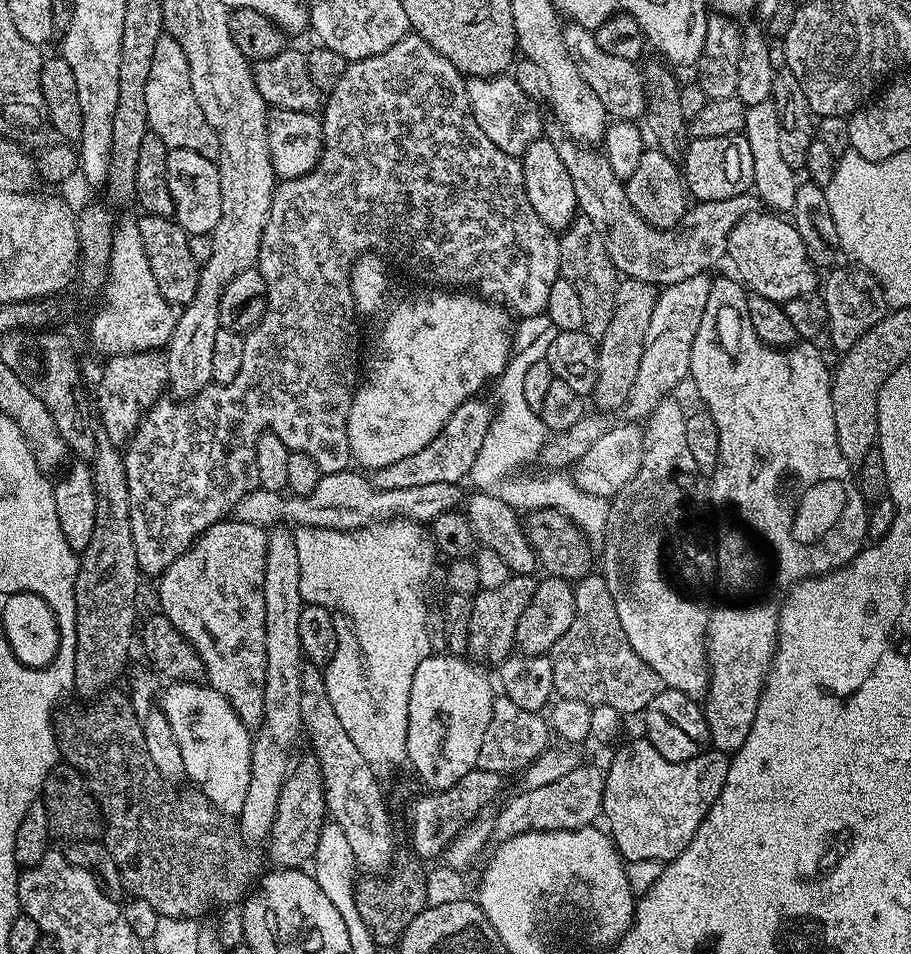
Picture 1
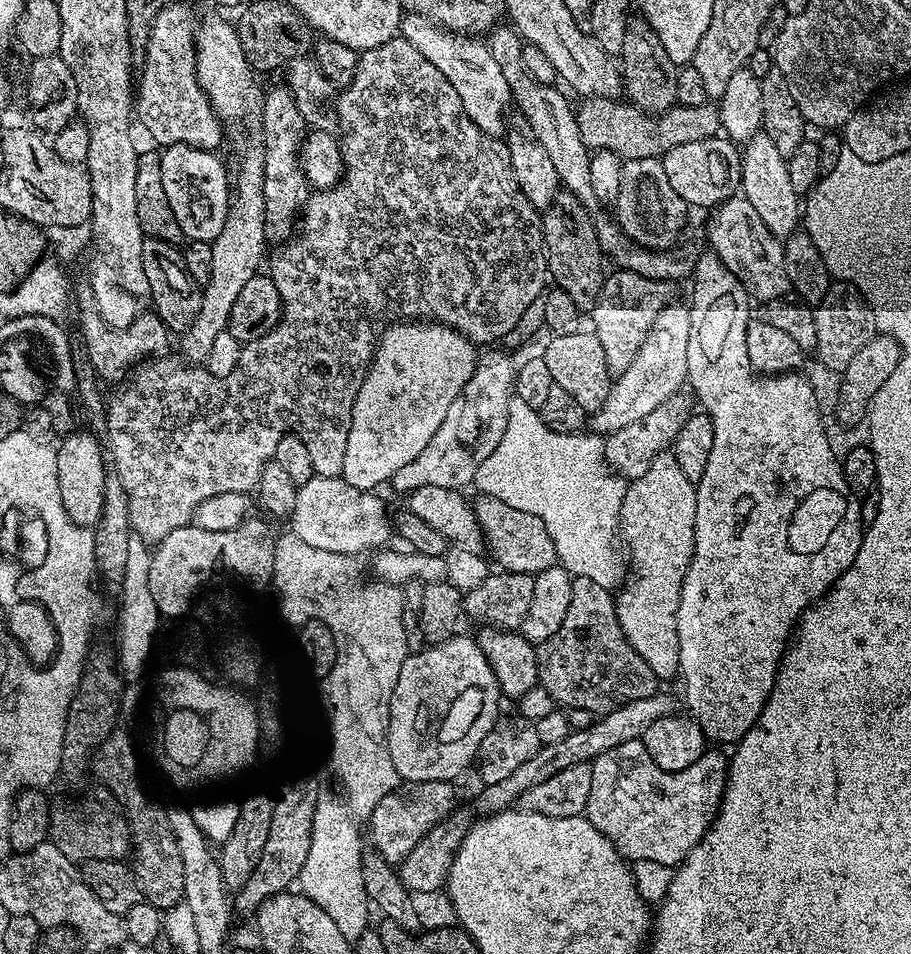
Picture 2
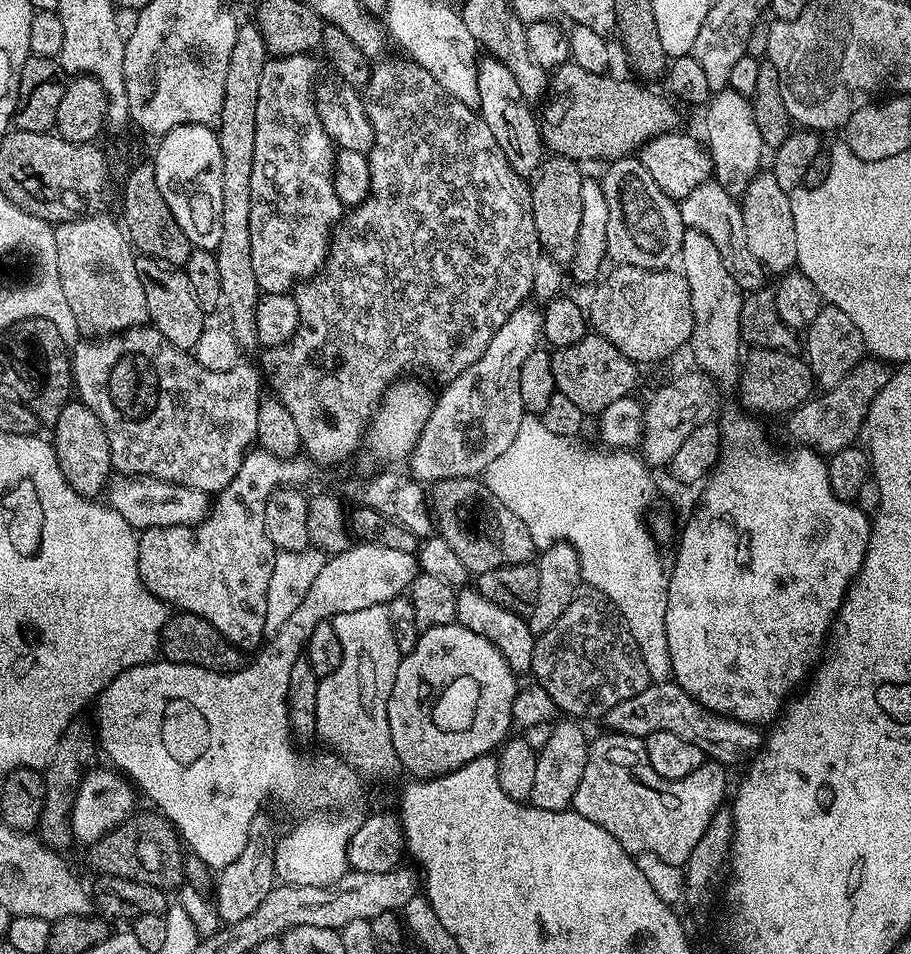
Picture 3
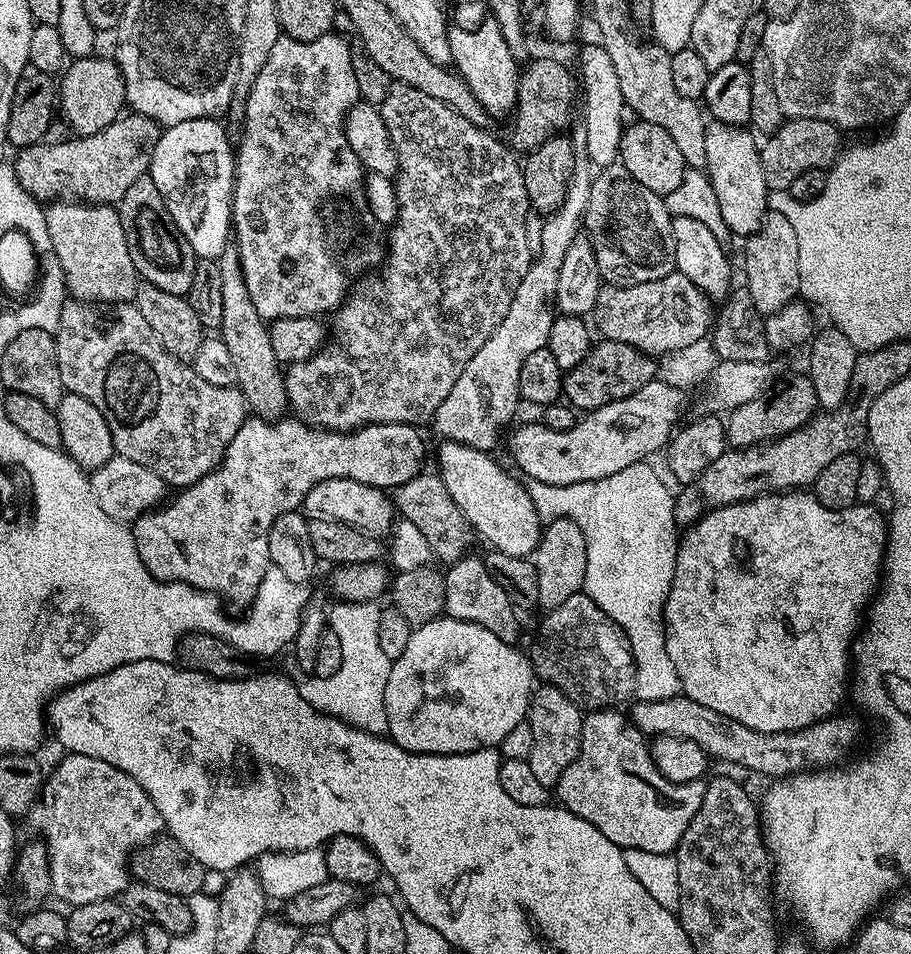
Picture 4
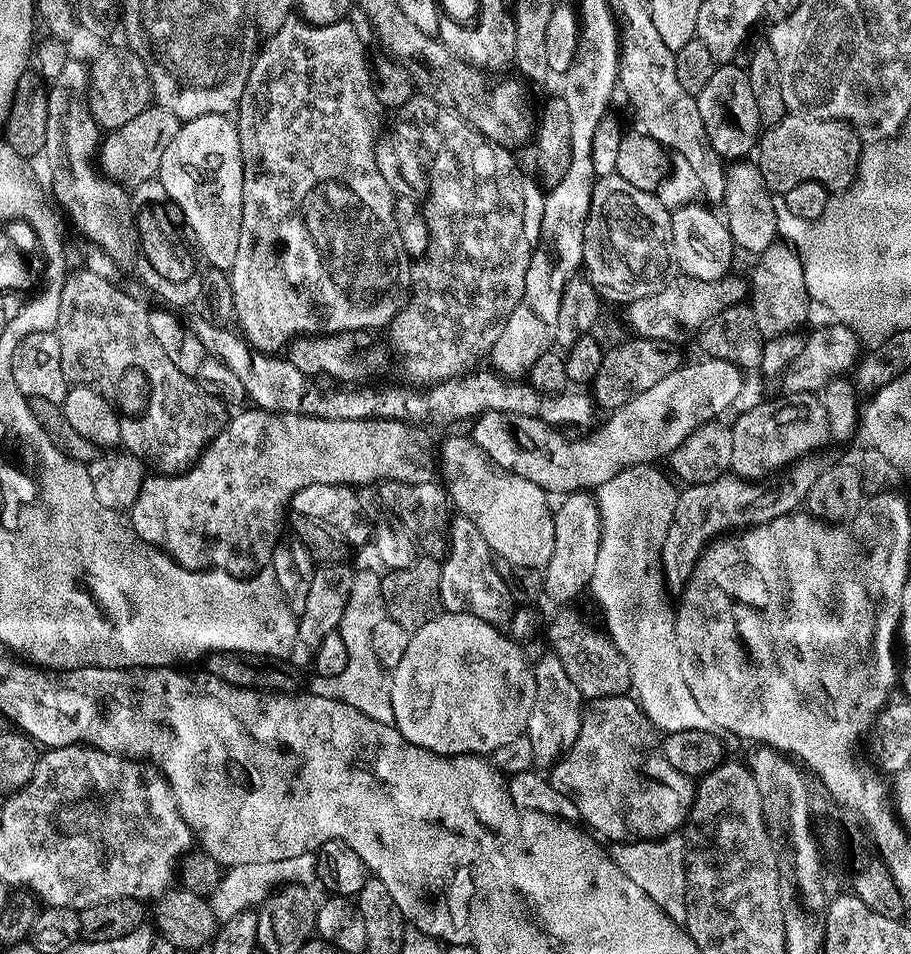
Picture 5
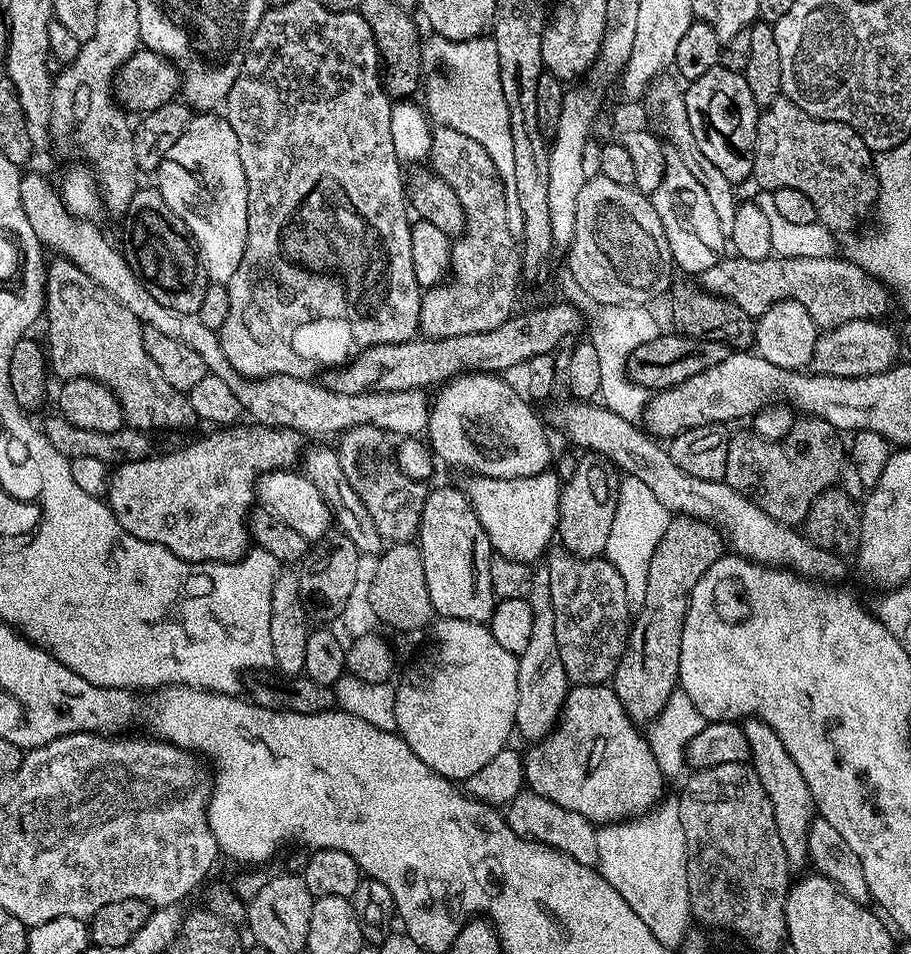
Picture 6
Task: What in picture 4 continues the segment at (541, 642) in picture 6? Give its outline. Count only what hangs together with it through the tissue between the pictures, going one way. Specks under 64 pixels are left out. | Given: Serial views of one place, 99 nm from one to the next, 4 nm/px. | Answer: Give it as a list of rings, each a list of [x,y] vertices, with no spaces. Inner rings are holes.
[[[540,686],[533,691],[532,702],[526,717],[531,730],[533,730],[533,749],[527,758],[530,770],[534,770],[538,782],[548,789],[555,789],[562,774],[572,762],[578,758],[580,743],[582,742],[582,726],[584,716],[582,710],[562,690],[551,686]]]

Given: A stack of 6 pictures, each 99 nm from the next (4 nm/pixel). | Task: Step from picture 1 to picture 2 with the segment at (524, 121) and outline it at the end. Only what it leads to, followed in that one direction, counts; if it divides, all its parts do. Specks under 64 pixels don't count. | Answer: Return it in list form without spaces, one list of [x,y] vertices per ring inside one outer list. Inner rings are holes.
[[[411,14],[401,19],[399,35],[414,46],[418,46],[422,56],[428,62],[434,62],[438,70],[442,70],[446,82],[450,82],[450,86],[458,90],[462,106],[474,122],[474,126],[481,128],[486,136],[500,138],[505,135],[506,117],[509,115],[508,104],[510,108],[513,98],[510,86],[506,86],[506,77],[502,75],[502,66],[494,62],[494,54],[490,54],[483,39],[459,32],[449,32],[439,24],[432,24],[422,16]]]

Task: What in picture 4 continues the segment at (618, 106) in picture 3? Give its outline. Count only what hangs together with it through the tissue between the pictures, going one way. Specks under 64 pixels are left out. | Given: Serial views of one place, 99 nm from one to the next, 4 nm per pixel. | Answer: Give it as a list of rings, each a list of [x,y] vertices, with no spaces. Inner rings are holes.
[[[534,60],[527,65],[528,72],[526,68],[520,73],[516,110],[510,120],[512,133],[506,136],[507,143],[520,154],[532,152],[551,136],[563,133],[568,124],[568,111],[576,96],[578,100],[577,81],[574,76],[572,81],[566,65],[559,64],[556,60]]]

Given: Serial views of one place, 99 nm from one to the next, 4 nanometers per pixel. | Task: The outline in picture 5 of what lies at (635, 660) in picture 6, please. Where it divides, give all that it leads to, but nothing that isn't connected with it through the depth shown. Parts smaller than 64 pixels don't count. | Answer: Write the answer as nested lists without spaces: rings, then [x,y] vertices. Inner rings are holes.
[[[736,474],[716,476],[705,484],[690,484],[681,487],[674,502],[674,518],[670,518],[670,530],[666,530],[666,538],[660,551],[660,571],[664,574],[665,585],[669,589],[683,589],[690,574],[694,570],[701,552],[717,539],[731,524],[736,524],[740,516],[744,522],[760,522],[766,513],[760,504],[760,492],[755,483]]]

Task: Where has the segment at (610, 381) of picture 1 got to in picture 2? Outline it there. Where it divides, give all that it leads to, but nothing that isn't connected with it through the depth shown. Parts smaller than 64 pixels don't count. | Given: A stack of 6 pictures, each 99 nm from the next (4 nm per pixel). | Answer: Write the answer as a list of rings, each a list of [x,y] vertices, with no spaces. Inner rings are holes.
[[[616,270],[613,276],[612,273],[605,275],[604,288],[601,290],[599,298],[596,299],[596,305],[590,309],[590,316],[596,323],[594,331],[598,342],[602,342],[602,351],[606,354],[606,364],[610,366],[612,373],[623,372],[634,361],[638,350],[646,342],[647,332],[650,331],[651,324],[658,318],[659,312],[673,299],[672,288],[673,285],[667,280],[646,278],[642,274],[634,274],[623,270]]]

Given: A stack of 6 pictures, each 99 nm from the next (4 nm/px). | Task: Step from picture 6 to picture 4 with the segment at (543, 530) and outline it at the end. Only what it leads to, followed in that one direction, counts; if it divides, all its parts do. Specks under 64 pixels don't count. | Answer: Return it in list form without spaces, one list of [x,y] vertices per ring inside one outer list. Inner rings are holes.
[[[443,441],[438,450],[438,475],[443,480],[450,496],[459,507],[471,529],[477,532],[490,544],[495,551],[510,554],[512,557],[533,555],[540,538],[543,536],[543,523],[537,514],[536,504],[532,500],[529,489],[525,488],[510,476],[487,452],[482,452],[474,447],[462,443]]]

